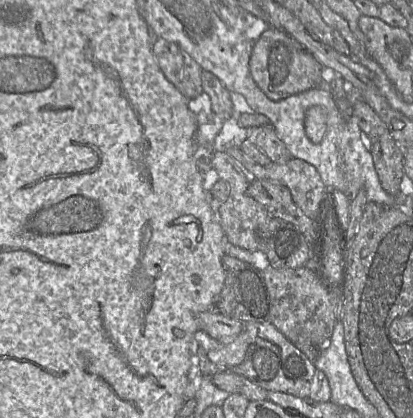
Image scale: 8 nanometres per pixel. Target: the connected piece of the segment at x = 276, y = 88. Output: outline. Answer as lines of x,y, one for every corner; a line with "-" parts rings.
270,27
254,43
249,68
258,87
272,101
318,87
322,81
323,66
285,31

